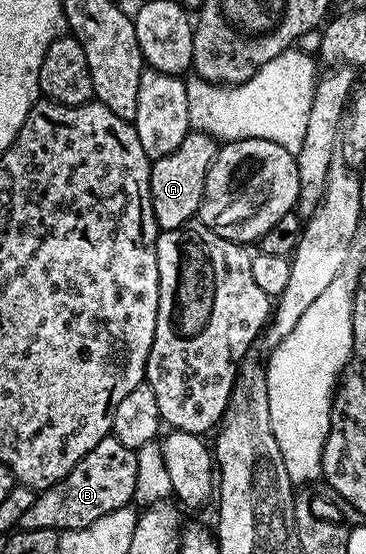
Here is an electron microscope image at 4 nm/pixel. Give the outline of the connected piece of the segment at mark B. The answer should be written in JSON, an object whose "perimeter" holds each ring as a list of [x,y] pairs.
{"perimeter":[[[112,435],[104,437],[59,483],[40,490],[35,503],[31,503],[28,511],[23,511],[20,528],[27,529],[82,529],[95,519],[103,519],[111,511],[130,504],[135,491],[135,467],[137,466],[137,450],[123,447],[119,439]]]}

